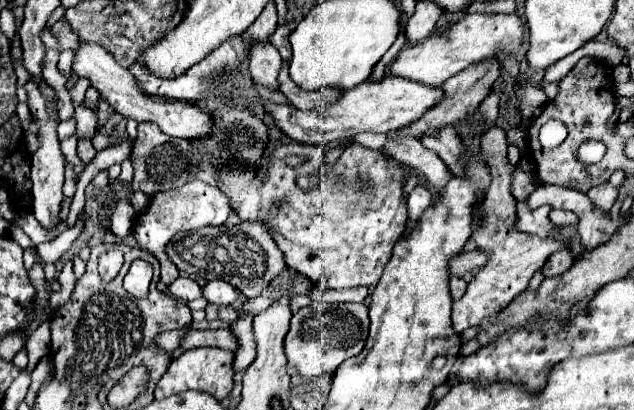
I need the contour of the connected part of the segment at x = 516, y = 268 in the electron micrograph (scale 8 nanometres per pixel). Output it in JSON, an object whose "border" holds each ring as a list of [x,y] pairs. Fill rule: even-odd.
{"border":[[[489,90],[485,100],[479,104],[479,112],[483,116],[481,126],[481,156],[489,168],[491,174],[491,184],[485,194],[485,212],[483,212],[483,224],[473,232],[473,238],[477,242],[477,248],[481,248],[485,254],[489,254],[489,262],[485,268],[469,282],[467,292],[463,294],[461,300],[453,302],[453,328],[457,334],[461,334],[469,326],[479,326],[483,318],[493,316],[501,312],[515,296],[527,290],[529,280],[537,270],[543,268],[547,258],[557,252],[567,248],[567,238],[577,234],[579,224],[571,226],[559,226],[549,238],[539,238],[539,236],[527,236],[523,232],[511,230],[513,218],[515,218],[515,198],[511,196],[511,172],[513,166],[507,160],[507,138],[505,130],[495,124],[497,114],[499,114],[499,98],[495,96],[495,90]]]}

